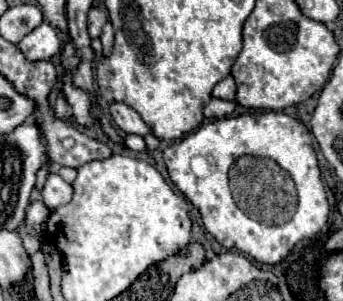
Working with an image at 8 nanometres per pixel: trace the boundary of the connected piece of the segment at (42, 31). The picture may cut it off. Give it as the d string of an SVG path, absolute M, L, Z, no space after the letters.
M42 22L36 30L26 34L18 42L18 48L30 62L38 62L38 60L50 60L52 56L60 54L62 42L56 34L56 28L52 28L48 22Z

